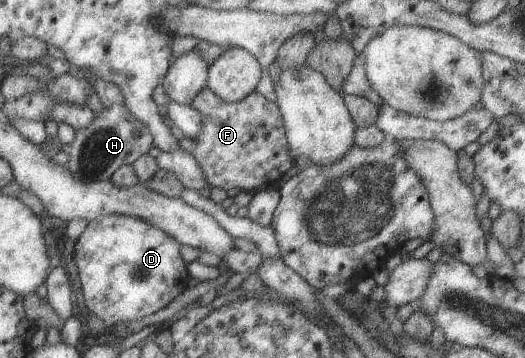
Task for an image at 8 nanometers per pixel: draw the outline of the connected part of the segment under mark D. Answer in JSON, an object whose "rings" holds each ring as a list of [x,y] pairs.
{"rings":[[[107,215],[91,221],[75,242],[73,251],[88,310],[110,326],[123,321],[136,321],[168,307],[170,301],[188,289],[191,278],[188,263],[180,255],[180,244],[163,229],[132,216]]]}

